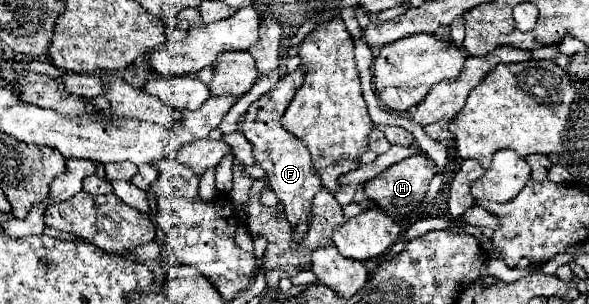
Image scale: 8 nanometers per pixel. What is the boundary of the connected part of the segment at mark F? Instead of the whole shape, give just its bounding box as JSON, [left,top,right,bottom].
[243,69,323,241]

